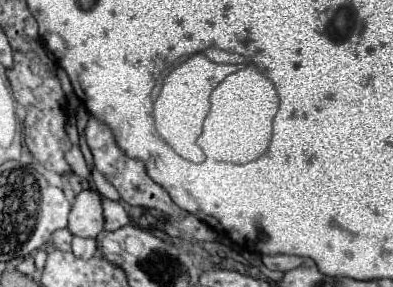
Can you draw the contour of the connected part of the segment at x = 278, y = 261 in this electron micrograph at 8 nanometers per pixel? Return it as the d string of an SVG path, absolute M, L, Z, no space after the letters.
M263 255L263 263L267 269L279 269L279 271L291 271L303 263L297 255Z

